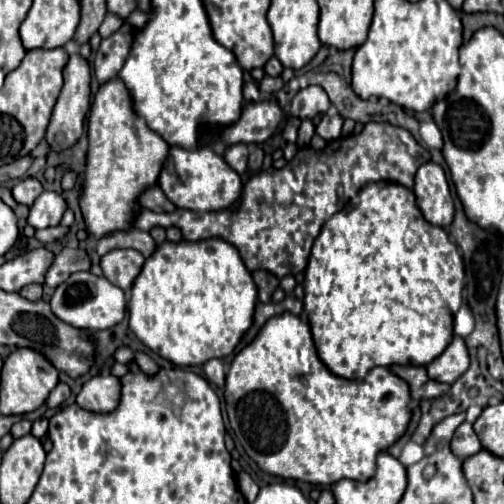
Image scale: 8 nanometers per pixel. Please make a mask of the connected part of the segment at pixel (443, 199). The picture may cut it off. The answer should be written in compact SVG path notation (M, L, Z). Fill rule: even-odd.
M426 162L424 166L418 168L414 182L414 196L420 212L428 222L442 228L448 228L452 224L454 202L450 196L444 170L438 164Z

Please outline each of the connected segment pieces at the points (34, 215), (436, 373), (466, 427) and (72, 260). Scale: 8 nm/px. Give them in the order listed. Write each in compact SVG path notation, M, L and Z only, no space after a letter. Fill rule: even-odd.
M46 190L32 204L28 224L34 226L36 230L48 228L48 226L58 226L64 212L66 212L66 200L60 194Z
M454 336L450 346L436 360L432 360L426 370L432 380L446 384L456 382L456 378L460 378L460 374L468 370L468 349L465 341L460 336Z
M462 422L462 424L458 426L458 430L456 430L456 434L454 434L452 442L450 442L450 450L452 450L460 460L466 460L468 456L472 456L472 454L476 454L476 452L482 450L480 440L478 440L478 436L474 434L470 422Z
M64 246L64 248L56 254L52 266L48 268L46 286L56 288L56 286L60 286L70 274L80 272L80 270L90 270L90 258L88 258L86 250L80 250L80 248L72 250L72 248Z

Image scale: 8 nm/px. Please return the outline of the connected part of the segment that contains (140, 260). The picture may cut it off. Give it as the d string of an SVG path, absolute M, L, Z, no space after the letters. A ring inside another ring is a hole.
M124 248L124 250L112 250L106 256L102 256L102 272L104 276L122 290L130 290L136 276L140 274L144 266L144 256L138 250Z

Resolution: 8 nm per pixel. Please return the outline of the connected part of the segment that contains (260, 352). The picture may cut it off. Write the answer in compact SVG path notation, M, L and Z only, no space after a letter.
M284 312L280 316L274 316L270 318L264 328L260 330L260 334L254 338L252 344L248 344L232 362L230 366L230 372L226 376L226 386L224 386L224 400L226 400L226 412L228 412L228 418L230 418L230 426L236 434L236 438L240 440L242 448L246 450L246 454L260 466L260 470L268 472L268 474L274 474L274 476L280 476L280 478L286 478L286 480L302 480L302 482L308 482L308 484L316 484L316 486L330 486L342 478L348 478L348 480L358 480L358 482L366 482L368 478L372 478L374 474L374 464L376 464L376 456L384 450L388 450L408 428L408 422L410 422L410 390L408 390L408 382L404 382L402 378L398 378L396 374L392 374L388 368L374 368L370 370L370 374L364 378L364 380L346 380L346 378L340 378L336 374L332 374L318 358L316 354L316 348L314 348L314 342L312 342L312 334L310 334L310 326L300 320L298 316L290 314L290 312Z

